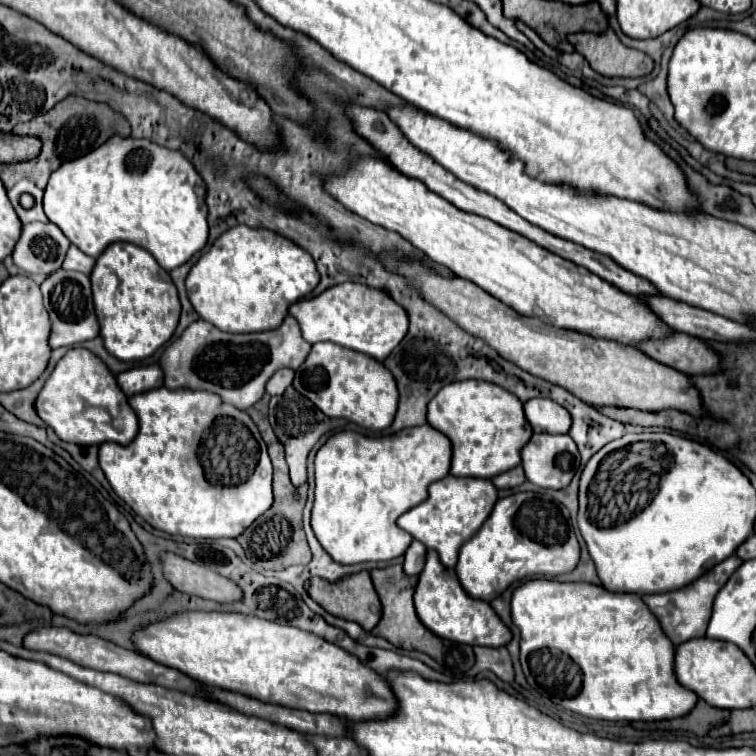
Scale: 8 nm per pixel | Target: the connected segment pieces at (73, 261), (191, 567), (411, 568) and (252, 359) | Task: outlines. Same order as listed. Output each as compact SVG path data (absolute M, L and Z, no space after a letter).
M71 245L69 251L67 251L63 269L71 269L71 271L79 271L79 273L89 275L91 269L93 269L93 265L95 265L95 259L93 259L93 257L85 255L85 253L79 251L75 245Z
M161 553L159 561L163 567L165 579L183 593L197 595L203 599L213 599L219 603L231 603L241 599L241 589L233 581L185 557L179 557L175 553Z
M411 541L409 549L405 551L405 563L403 563L403 571L407 575L419 575L423 565L425 565L425 545L419 541Z
M287 315L281 327L273 331L245 335L223 333L211 323L199 319L163 351L159 365L165 373L165 385L169 389L203 389L217 393L221 399L225 399L225 403L231 403L239 409L249 409L263 397L265 383L275 371L283 367L297 369L309 351L311 345L301 339L297 321L291 315Z

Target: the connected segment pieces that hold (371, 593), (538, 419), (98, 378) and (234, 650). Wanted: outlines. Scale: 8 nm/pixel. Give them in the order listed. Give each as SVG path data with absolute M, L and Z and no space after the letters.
M361 571L357 575L351 575L351 577L345 577L345 579L339 579L337 583L329 583L325 579L319 579L319 577L311 577L309 583L307 583L307 593L309 597L319 603L327 613L335 615L335 617L341 617L341 619L347 619L347 621L355 621L359 623L365 631L371 631L379 619L381 619L381 601L379 601L379 595L373 587L373 581L371 581L371 575L367 571Z
M529 399L523 403L525 417L535 433L567 433L571 427L571 415L559 403L549 399Z
M85 347L69 349L55 365L37 397L35 409L57 437L67 443L101 445L105 441L113 441L129 445L137 435L137 415L129 407L123 391L117 387L113 373Z
M183 611L159 619L157 623L137 627L131 635L131 641L145 657L165 667L173 667L203 685L215 685L219 689L243 693L267 703L311 713L345 715L345 719L369 719L369 715L389 715L389 711L393 711L393 695L389 695L389 687L381 683L379 673L357 663L353 655L333 647L333 643L325 643L325 639L289 625L279 625L243 613Z

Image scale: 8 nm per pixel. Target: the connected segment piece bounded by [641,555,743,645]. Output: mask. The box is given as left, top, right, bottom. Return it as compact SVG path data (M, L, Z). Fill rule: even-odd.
M731 555L723 563L715 565L711 571L707 571L703 577L695 579L693 583L689 583L689 585L685 585L677 591L657 593L657 595L643 595L641 597L643 603L657 617L657 621L661 623L661 629L665 631L665 635L671 639L673 645L681 645L681 643L685 643L689 639L695 639L695 637L705 637L705 631L707 631L707 625L709 625L709 619L711 619L713 599L741 563L743 561L737 559L737 555Z

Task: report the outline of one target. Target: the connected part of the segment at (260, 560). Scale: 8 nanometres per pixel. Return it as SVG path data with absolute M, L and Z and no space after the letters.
M281 443L269 445L269 457L273 461L273 495L275 503L257 519L251 527L247 527L239 537L239 545L245 549L245 555L263 569L285 569L291 565L307 565L311 561L311 551L303 533L301 515L307 499L307 485L293 487L289 481L289 471L283 455Z

